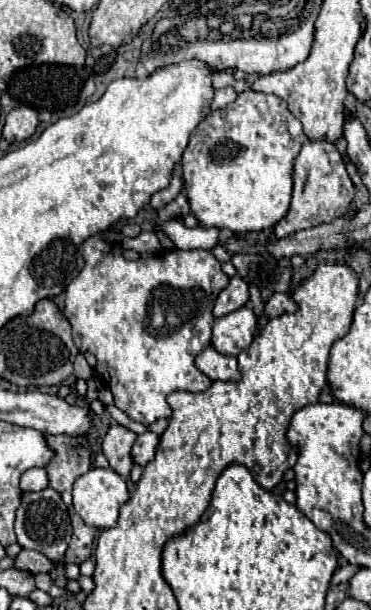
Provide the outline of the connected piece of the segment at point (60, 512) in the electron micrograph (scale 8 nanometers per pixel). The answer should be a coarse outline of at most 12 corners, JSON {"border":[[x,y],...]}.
{"border":[[52,488],[22,496],[16,538],[56,562],[50,576],[65,587],[72,526]]}

